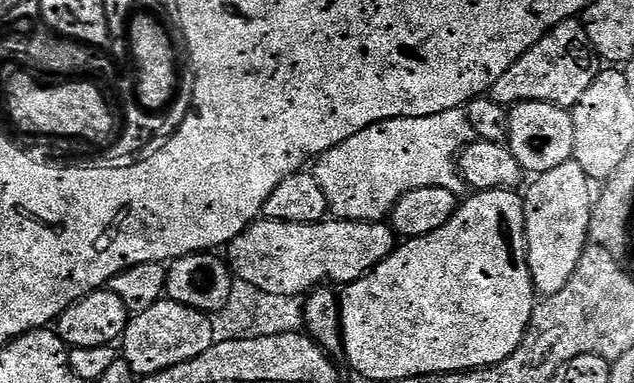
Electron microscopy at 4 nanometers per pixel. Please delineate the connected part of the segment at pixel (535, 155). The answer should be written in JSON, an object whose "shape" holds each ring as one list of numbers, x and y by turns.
{"shape":[[517,102,509,107,510,141,512,156,527,175,537,176,560,168,560,164,571,161,576,144,576,128,573,113,567,107,551,102]]}

